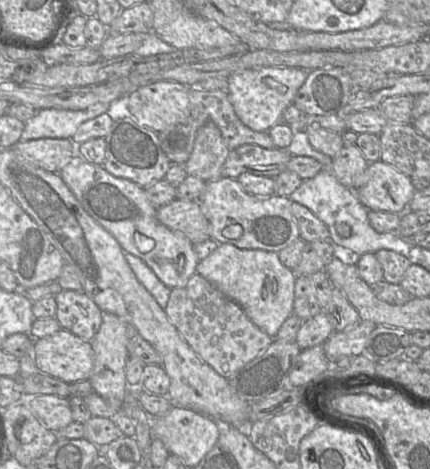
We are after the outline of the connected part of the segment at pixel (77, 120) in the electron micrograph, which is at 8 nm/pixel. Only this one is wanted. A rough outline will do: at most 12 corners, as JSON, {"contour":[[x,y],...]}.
{"contour":[[110,103],[47,108],[26,121],[21,141],[71,139]]}

